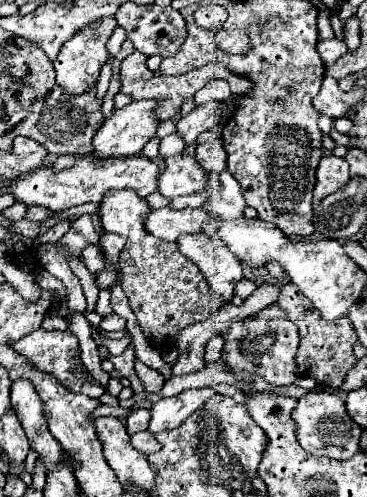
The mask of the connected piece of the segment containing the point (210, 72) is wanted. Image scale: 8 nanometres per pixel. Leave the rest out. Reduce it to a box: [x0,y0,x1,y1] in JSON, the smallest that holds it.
[120,51,252,121]

